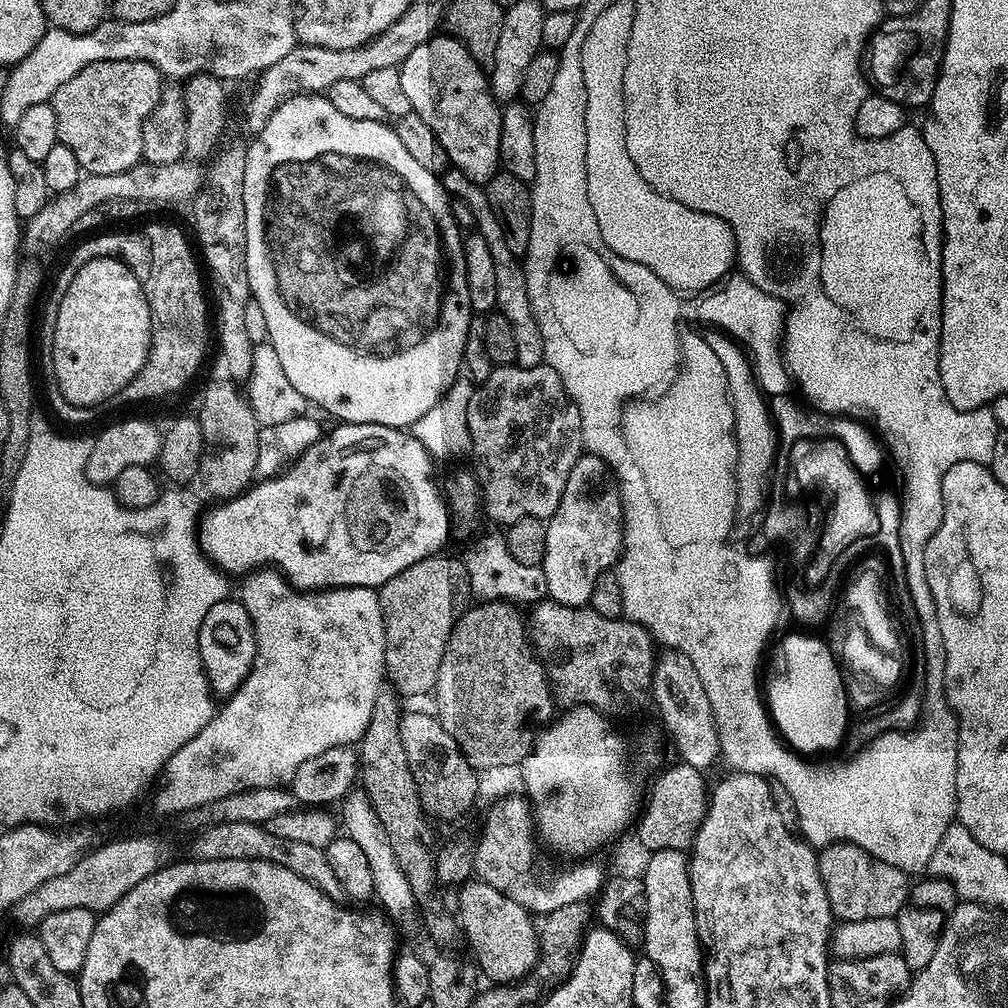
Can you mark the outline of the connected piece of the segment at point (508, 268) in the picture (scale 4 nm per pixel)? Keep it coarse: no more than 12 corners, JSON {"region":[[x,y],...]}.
{"region":[[455,166],[443,173],[486,238],[496,308],[514,330],[516,363],[545,363],[524,265],[510,254],[487,191]]}

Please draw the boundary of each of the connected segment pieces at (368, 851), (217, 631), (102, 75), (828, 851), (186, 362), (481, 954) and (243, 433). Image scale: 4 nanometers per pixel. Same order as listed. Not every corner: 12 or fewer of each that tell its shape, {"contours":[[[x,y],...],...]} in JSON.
{"contours":[[[353,790],[338,808],[358,842],[387,913],[413,907],[410,882],[370,798]],[[239,599],[210,606],[198,646],[208,686],[244,685],[256,639]],[[94,62],[54,93],[58,141],[90,175],[142,160],[162,77]],[[853,844],[819,849],[837,921],[895,917],[909,873]],[[146,228],[152,347],[128,400],[178,391],[210,332],[205,281],[183,230]],[[482,879],[456,912],[483,977],[523,979],[539,959],[531,913]],[[231,379],[200,400],[199,483],[221,501],[253,483],[261,425]]]}

